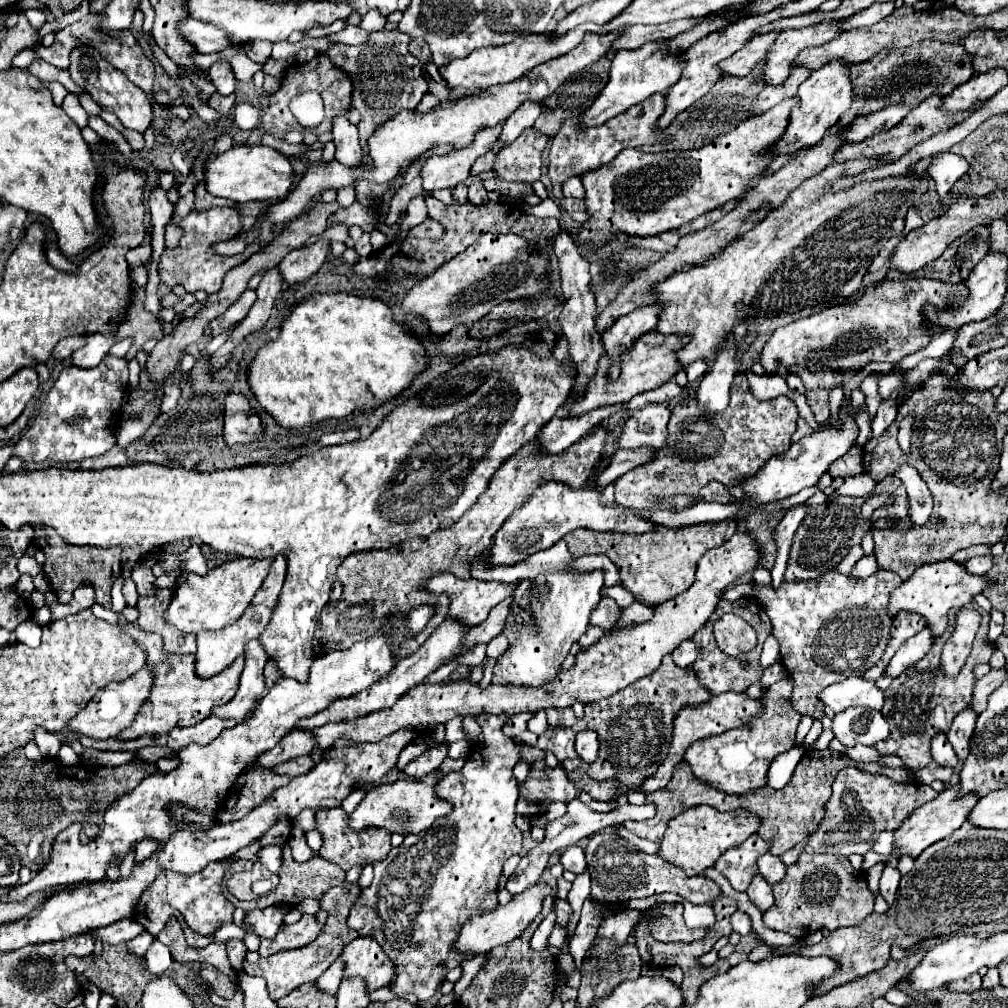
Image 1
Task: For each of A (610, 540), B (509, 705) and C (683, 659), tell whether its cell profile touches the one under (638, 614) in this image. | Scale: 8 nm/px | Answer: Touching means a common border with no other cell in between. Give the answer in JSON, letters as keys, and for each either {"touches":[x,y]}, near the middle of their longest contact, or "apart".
{"A":{"touches":[644,604]},"B":{"touches":[636,624]},"C":"apart"}

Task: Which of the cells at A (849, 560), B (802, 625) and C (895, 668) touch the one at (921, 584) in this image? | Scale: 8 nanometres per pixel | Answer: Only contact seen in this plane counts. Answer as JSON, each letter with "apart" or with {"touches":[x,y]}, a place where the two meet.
{"A":"apart","B":{"touches":[888,601]},"C":{"touches":[930,632]}}

